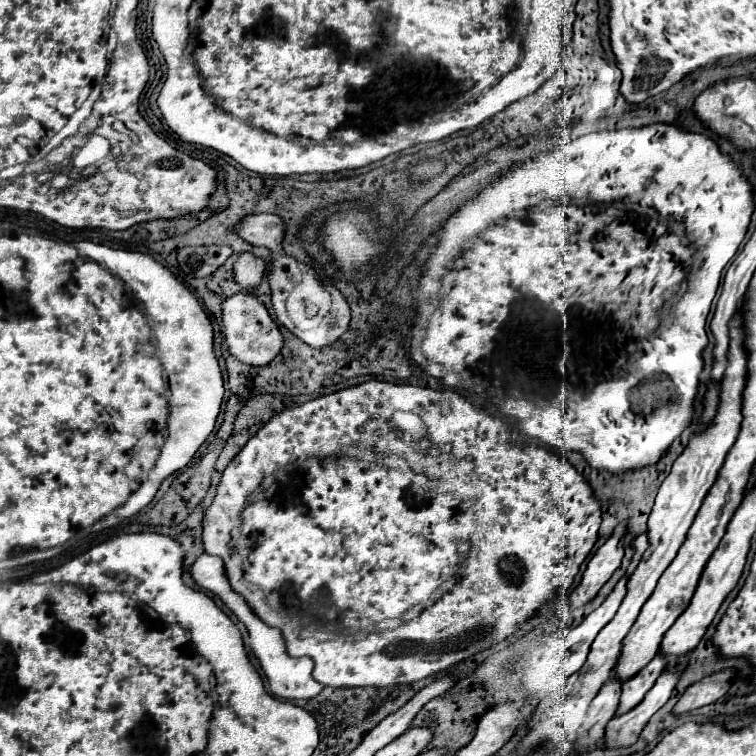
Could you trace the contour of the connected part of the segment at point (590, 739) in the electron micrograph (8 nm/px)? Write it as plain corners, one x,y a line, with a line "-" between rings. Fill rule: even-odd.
610,677
606,685
598,691
594,701
590,703
588,715
582,723
582,729
578,731
578,751
588,753
596,749
598,739
604,737
606,723
616,715
616,709
620,705
620,693
622,693
622,681
618,677

